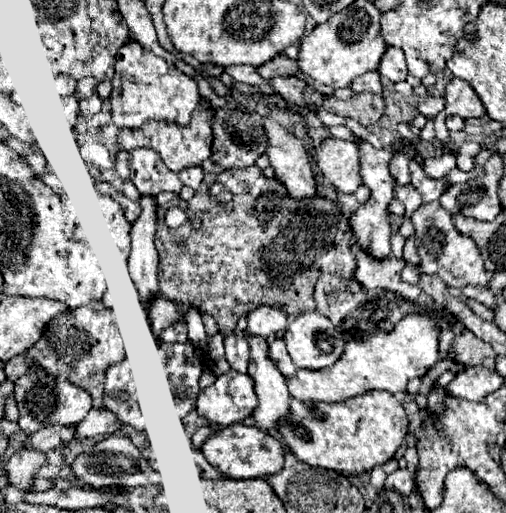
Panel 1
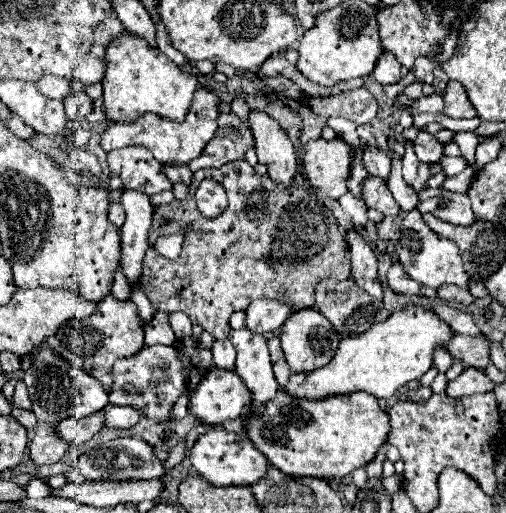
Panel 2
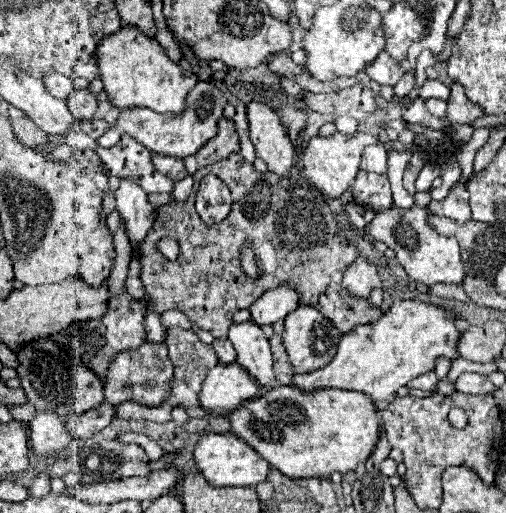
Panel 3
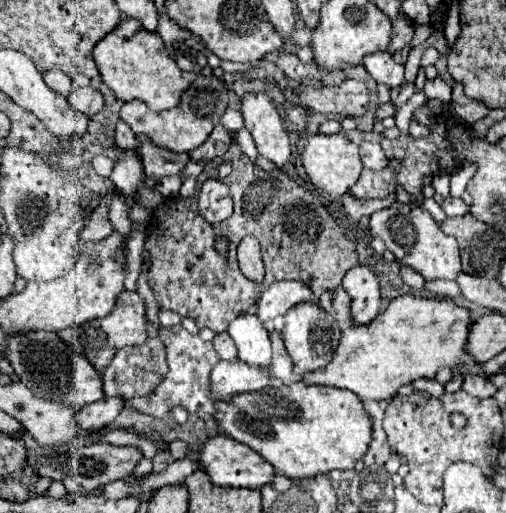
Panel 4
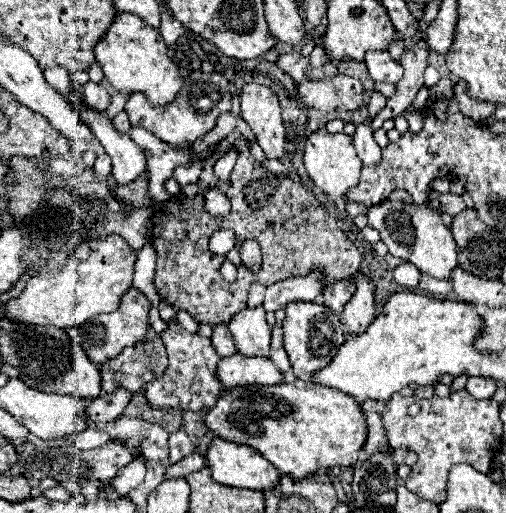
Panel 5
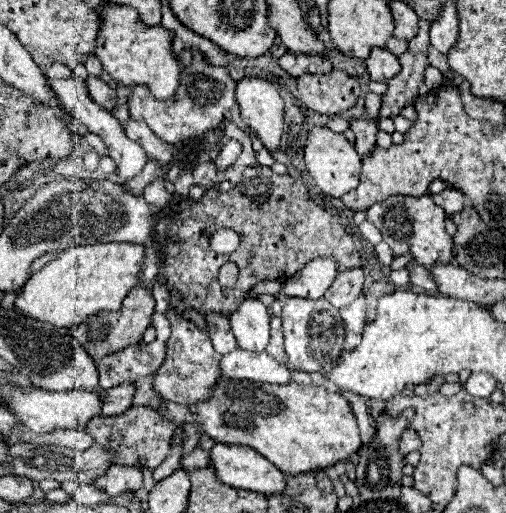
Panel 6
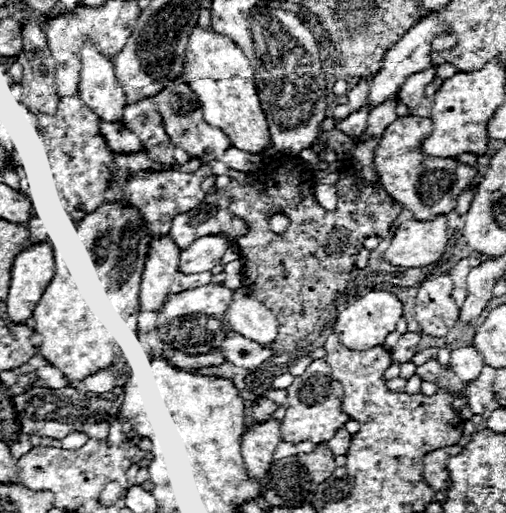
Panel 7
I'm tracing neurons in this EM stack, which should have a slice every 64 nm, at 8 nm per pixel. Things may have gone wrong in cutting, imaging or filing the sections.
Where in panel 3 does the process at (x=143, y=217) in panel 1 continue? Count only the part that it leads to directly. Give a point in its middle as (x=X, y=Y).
(x=132, y=202)

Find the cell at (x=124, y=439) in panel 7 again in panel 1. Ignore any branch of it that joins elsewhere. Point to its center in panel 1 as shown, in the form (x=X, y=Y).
(x=470, y=434)

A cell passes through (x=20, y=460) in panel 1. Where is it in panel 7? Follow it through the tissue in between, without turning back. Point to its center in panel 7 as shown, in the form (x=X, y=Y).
(x=97, y=89)

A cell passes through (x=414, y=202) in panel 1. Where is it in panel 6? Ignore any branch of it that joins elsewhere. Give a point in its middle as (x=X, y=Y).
(x=490, y=162)

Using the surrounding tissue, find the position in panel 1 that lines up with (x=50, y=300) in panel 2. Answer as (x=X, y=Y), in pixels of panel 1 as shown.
(x=41, y=303)

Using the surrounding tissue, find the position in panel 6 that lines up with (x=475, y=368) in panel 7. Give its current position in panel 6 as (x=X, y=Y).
(x=389, y=56)

